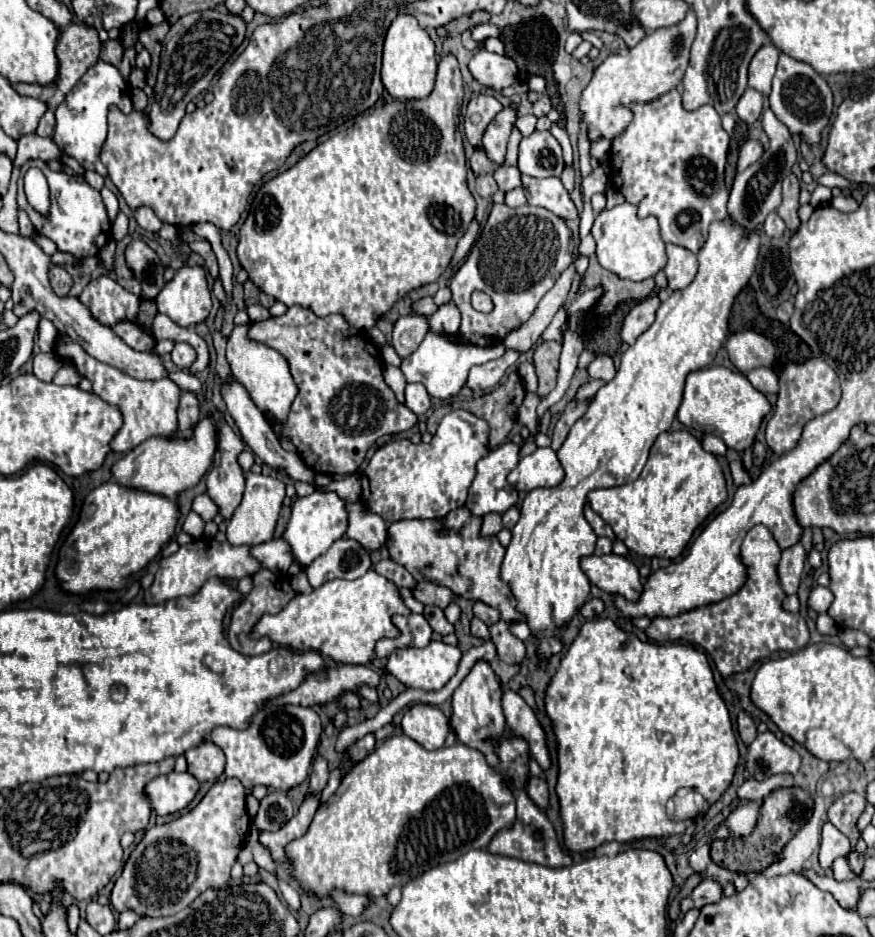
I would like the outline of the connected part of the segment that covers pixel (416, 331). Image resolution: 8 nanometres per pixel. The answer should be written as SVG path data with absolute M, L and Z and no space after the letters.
M402 316L394 324L394 336L392 336L392 348L400 358L406 358L412 354L422 338L428 334L428 318L426 316Z

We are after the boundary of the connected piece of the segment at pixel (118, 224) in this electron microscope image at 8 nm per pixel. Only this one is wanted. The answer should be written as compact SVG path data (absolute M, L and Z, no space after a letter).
M122 212L116 216L114 224L112 224L112 240L120 242L124 236L128 234L128 216L124 216Z

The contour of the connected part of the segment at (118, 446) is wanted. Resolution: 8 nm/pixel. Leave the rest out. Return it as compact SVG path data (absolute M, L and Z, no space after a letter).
M60 334L58 340L54 342L54 354L58 360L72 364L80 376L88 378L92 382L92 392L96 396L120 408L124 424L110 442L112 452L128 452L152 436L170 436L178 432L176 410L178 410L178 400L180 400L180 388L170 378L136 380L130 374L92 358L88 352L84 352L84 348L76 340L68 338L66 334Z

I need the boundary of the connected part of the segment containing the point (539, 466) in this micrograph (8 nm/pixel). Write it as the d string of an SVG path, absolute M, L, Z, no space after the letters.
M538 448L530 456L524 456L520 464L508 474L508 482L516 490L530 492L534 488L558 486L564 478L564 468L552 448Z

